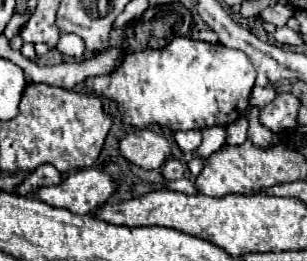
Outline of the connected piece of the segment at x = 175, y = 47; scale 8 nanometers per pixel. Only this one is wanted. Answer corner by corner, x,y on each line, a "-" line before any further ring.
175,37
171,45
163,49
145,49
139,53
125,55
125,61
107,77
89,77
87,87
93,89
97,95
105,95
115,99
119,107
123,107
125,117
123,123
133,127
147,127
147,125
167,125
173,131
189,131
189,129
205,129
213,125
231,125
239,117
243,117
249,95
255,83
255,69
251,61
235,49
227,49
223,45
211,45
205,41
195,41
189,37

